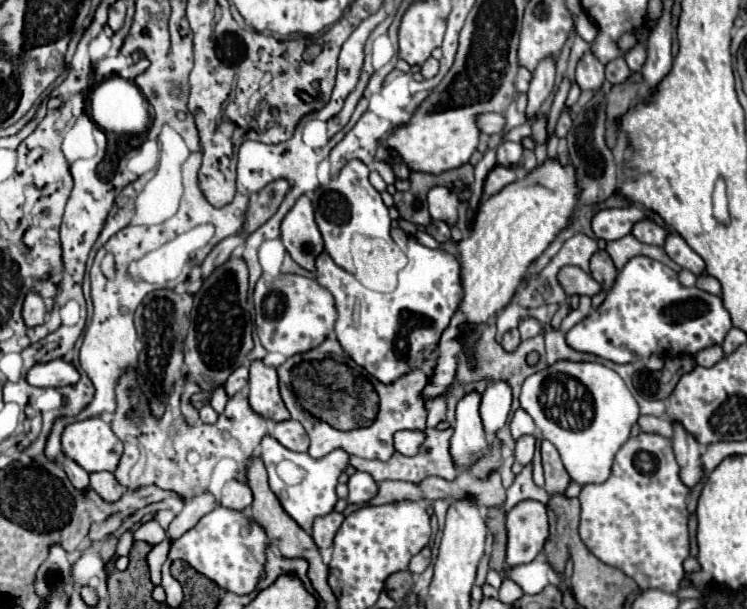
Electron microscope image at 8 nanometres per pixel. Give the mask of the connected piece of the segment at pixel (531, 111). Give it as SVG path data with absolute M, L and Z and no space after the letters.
M545 57L537 69L533 71L533 79L529 85L529 103L527 103L527 117L535 117L547 95L555 87L555 59Z

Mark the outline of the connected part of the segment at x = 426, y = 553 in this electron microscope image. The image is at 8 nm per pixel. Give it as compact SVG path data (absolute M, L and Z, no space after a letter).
M425 547L423 551L419 551L419 553L411 559L411 563L409 563L409 571L411 571L413 575L423 573L425 567L429 565L429 561L431 561L431 551L429 551L429 547Z

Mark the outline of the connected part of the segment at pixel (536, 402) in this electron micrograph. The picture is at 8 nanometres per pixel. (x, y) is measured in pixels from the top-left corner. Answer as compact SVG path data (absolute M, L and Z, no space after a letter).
M561 359L549 365L545 371L537 371L527 377L521 389L521 409L531 415L539 435L557 447L569 477L579 485L607 481L607 477L611 475L611 463L615 459L615 453L625 445L633 425L639 419L637 401L633 399L625 381L613 369L591 361Z

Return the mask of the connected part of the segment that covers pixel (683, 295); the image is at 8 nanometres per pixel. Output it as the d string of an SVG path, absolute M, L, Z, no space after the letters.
M633 257L619 271L603 305L567 333L567 343L577 351L593 353L613 363L631 363L651 353L659 357L697 355L705 347L721 345L731 327L731 317L719 295L683 287L677 281L677 273L667 265L649 257Z

